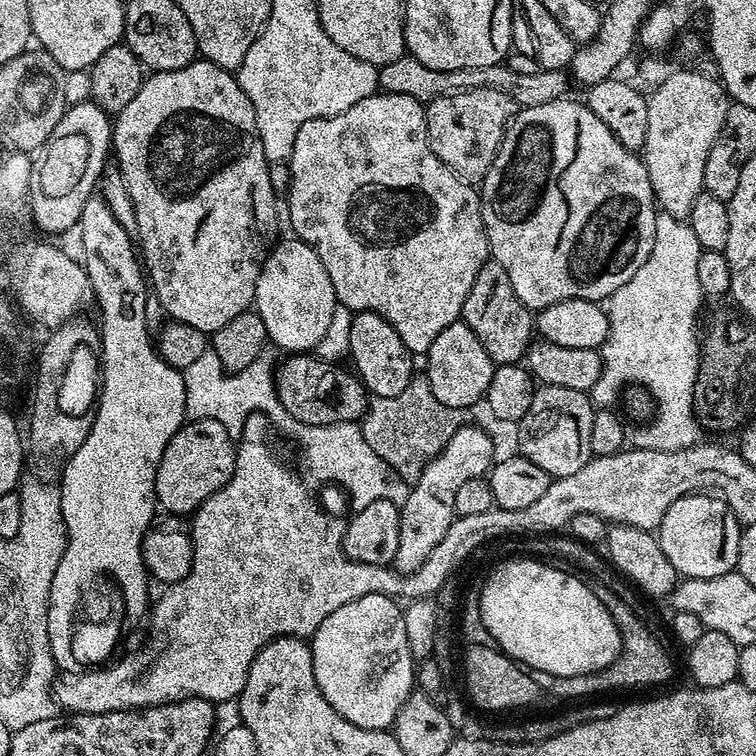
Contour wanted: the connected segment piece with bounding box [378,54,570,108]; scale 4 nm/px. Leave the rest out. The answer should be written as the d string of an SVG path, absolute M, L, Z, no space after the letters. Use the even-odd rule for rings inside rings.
M405 54L389 64L379 65L380 88L390 94L406 94L410 98L427 102L437 100L450 94L462 94L474 88L489 88L498 90L502 94L510 94L510 98L520 108L543 106L546 102L554 102L565 95L570 85L567 71L559 68L542 68L534 74L518 74L518 70L509 68L507 63L501 62L494 66L481 68L463 68L462 70L430 70L430 66L422 66L413 56Z

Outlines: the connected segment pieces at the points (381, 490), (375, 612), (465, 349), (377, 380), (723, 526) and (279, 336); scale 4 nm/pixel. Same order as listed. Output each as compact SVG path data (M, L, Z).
M207 350L196 362L183 369L186 386L186 413L193 420L217 420L226 426L226 430L234 438L244 430L244 423L250 414L260 412L268 417L269 425L280 432L285 432L290 439L296 440L300 447L300 456L304 459L304 468L316 480L329 480L332 484L344 488L348 500L352 503L353 513L366 510L370 502L385 500L401 505L408 497L409 481L402 480L374 450L370 450L370 442L362 434L359 423L327 424L326 426L310 426L300 424L278 402L274 364L266 358L259 358L245 372L229 375L220 365L218 354Z
M366 594L338 606L310 637L318 690L346 722L366 730L388 730L416 684L416 668L406 642L404 608L393 597Z
M462 322L446 326L446 330L442 330L442 334L438 334L438 338L434 338L428 347L426 359L428 385L442 406L471 410L479 400L481 403L487 397L494 365L482 342L478 342L478 334L474 334L470 326Z
M377 312L355 313L350 322L350 346L348 356L360 381L373 397L394 398L394 394L402 394L414 375L412 369L413 353L398 338L398 330L386 322Z
M693 494L678 498L666 510L658 529L658 539L662 546L662 554L670 558L670 566L684 578L718 578L718 574L726 574L736 568L738 562L738 546L742 525L736 515L728 509L728 504L716 494Z
M281 239L269 252L258 274L254 311L261 316L272 344L285 348L283 351L288 354L308 354L322 342L338 301L322 258L306 242L291 239Z

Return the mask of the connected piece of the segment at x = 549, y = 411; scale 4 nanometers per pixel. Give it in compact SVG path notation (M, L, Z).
M546 384L537 387L534 398L530 402L530 410L526 410L526 414L518 421L518 427L515 429L516 440L520 443L519 455L530 458L534 466L542 466L542 470L546 470L546 474L553 478L578 474L578 470L582 470L582 466L586 466L586 462L593 457L590 450L590 430L594 430L593 413L594 405L585 393L566 390L566 386Z

